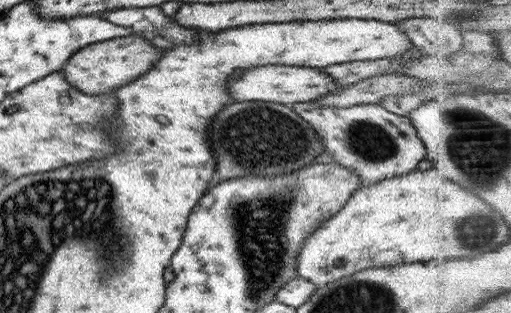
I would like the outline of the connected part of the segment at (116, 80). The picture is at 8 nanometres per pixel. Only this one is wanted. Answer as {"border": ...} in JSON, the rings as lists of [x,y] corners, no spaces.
{"border":[[[133,35],[98,41],[79,49],[69,57],[67,65],[61,70],[63,77],[69,85],[91,95],[111,91],[134,80],[137,75],[152,69],[153,63],[159,59],[159,49],[153,47],[150,41],[145,41],[145,37],[141,39],[139,35]]]}

